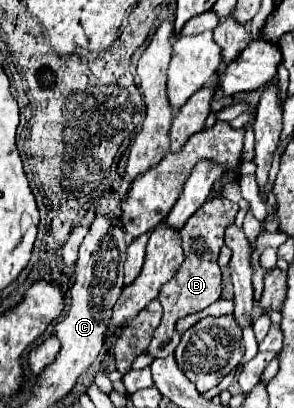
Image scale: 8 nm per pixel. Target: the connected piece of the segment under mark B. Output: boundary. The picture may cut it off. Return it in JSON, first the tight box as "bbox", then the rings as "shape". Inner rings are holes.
{"bbox":[148,196,240,358],"shape":[[[210,196],[186,222],[186,226],[180,230],[182,234],[182,248],[184,248],[184,262],[178,268],[178,272],[174,274],[174,278],[170,282],[166,282],[160,288],[158,300],[164,308],[164,316],[160,326],[154,332],[154,338],[148,346],[148,354],[152,354],[154,358],[166,358],[168,354],[172,354],[180,342],[180,334],[176,330],[176,322],[188,314],[196,314],[204,308],[208,308],[212,302],[216,302],[220,298],[222,286],[222,274],[220,274],[220,266],[218,266],[218,254],[220,248],[224,244],[224,230],[228,224],[234,222],[236,212],[240,210],[238,204],[222,198],[222,196]]]}

